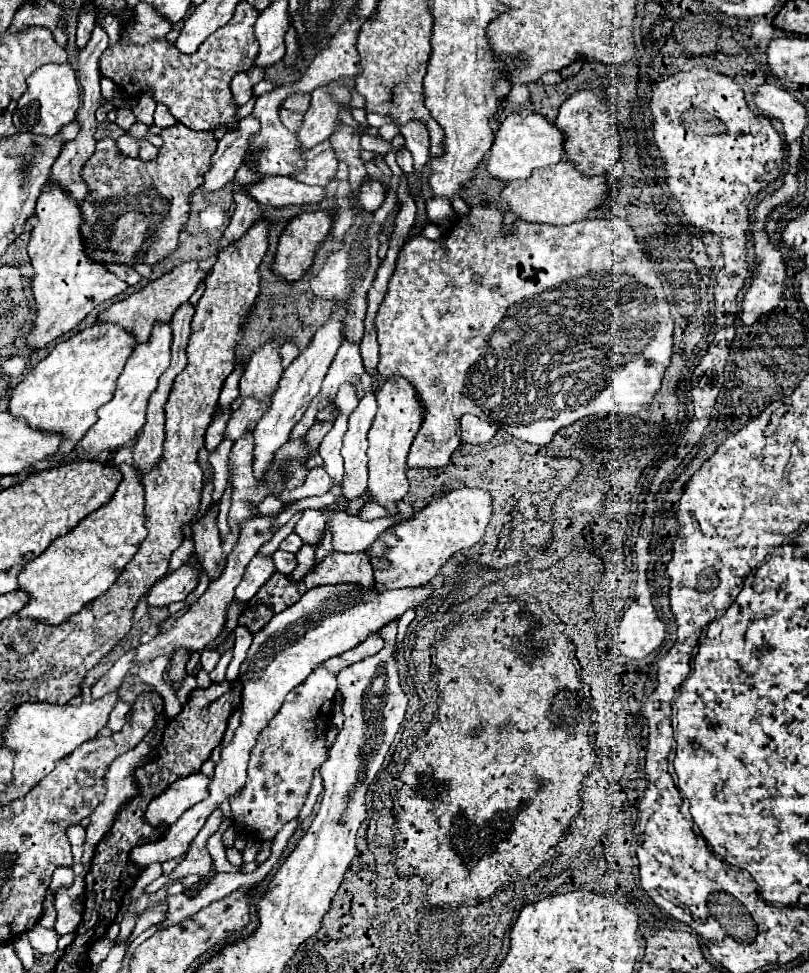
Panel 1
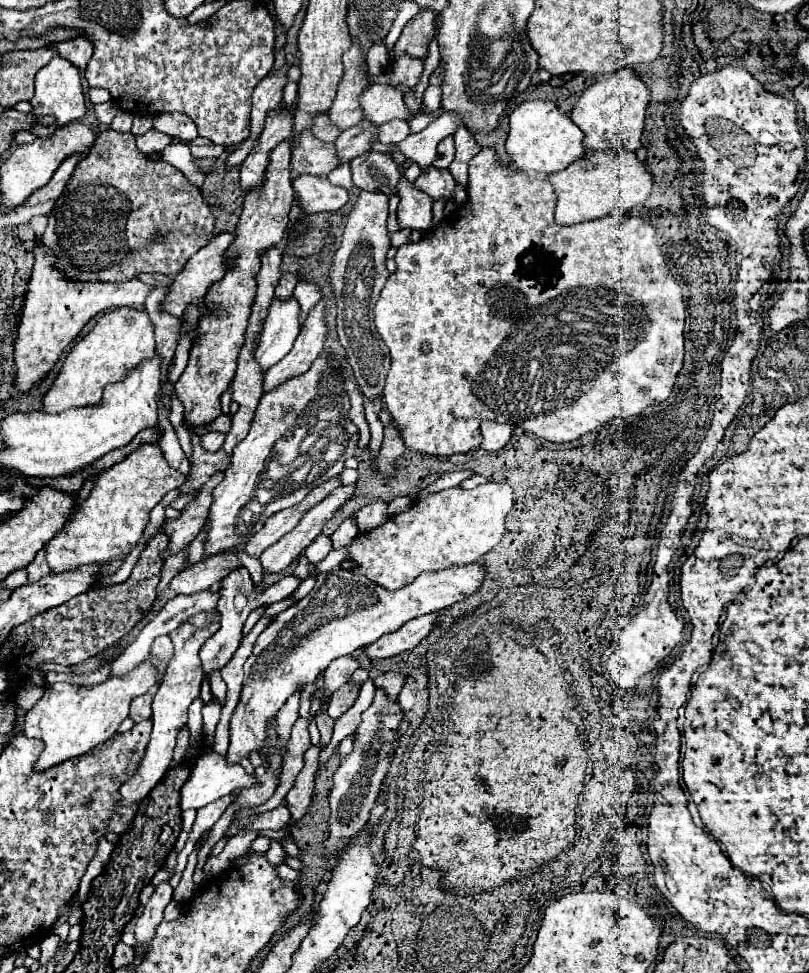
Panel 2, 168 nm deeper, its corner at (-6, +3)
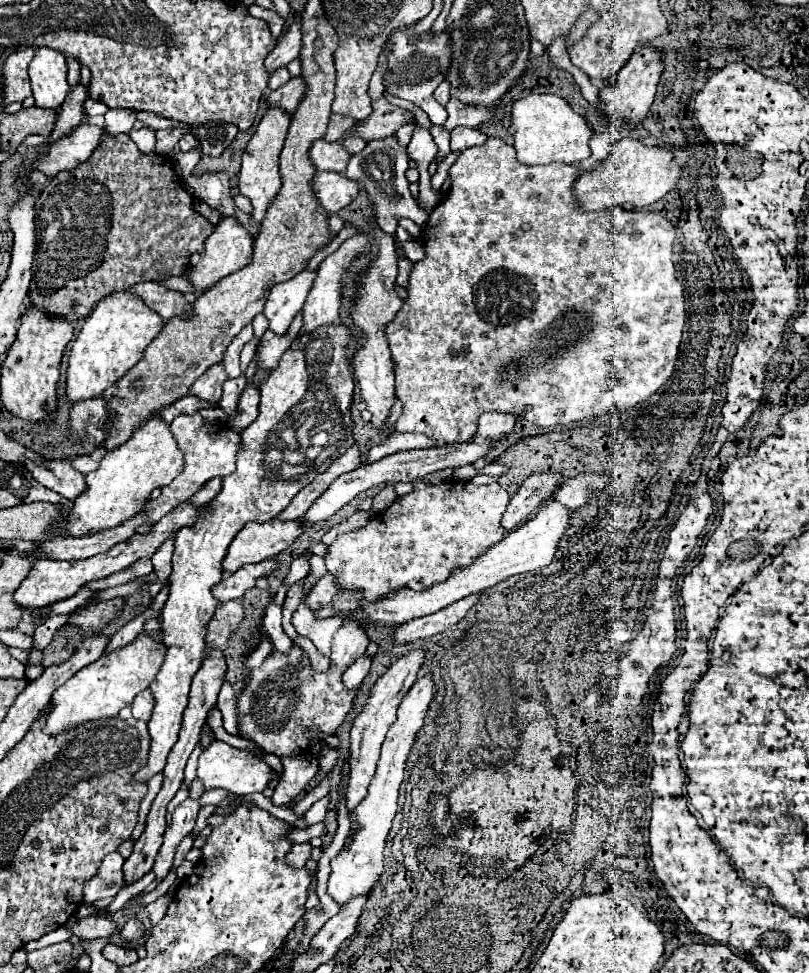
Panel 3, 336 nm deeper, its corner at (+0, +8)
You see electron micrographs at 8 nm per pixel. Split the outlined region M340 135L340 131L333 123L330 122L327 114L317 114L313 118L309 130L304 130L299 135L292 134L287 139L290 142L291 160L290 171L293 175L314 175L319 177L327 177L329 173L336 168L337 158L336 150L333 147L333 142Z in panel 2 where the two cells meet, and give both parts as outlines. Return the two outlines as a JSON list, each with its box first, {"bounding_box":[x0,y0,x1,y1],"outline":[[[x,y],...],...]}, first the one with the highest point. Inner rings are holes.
[{"bounding_box":[309,114,340,143],"outline":[[[327,114],[315,115],[311,126],[309,126],[309,132],[318,140],[325,141],[325,143],[333,143],[340,135],[339,129],[330,122]]]},{"bounding_box":[287,130,337,177],"outline":[[[304,130],[299,135],[292,134],[287,141],[291,148],[291,174],[327,177],[336,168],[337,158],[333,143],[318,140],[309,130]]]}]

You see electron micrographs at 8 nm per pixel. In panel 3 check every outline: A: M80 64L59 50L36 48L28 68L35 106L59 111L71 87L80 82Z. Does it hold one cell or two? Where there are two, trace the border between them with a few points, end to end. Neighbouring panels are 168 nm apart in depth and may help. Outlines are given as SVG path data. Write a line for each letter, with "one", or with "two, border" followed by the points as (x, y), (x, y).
A: two, border (67, 57), (66, 81), (71, 86)

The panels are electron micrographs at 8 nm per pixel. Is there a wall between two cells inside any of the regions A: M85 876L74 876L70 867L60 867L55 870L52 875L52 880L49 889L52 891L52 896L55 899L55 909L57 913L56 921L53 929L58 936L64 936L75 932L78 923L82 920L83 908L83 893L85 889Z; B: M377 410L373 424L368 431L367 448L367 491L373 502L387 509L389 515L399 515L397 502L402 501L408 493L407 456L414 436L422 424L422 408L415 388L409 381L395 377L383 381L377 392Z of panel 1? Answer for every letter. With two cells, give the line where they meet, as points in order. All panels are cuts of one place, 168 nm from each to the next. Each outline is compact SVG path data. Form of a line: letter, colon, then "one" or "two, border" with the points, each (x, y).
A: two, border (74, 876), (73, 882), (68, 887), (62, 887), (54, 897)
B: one

